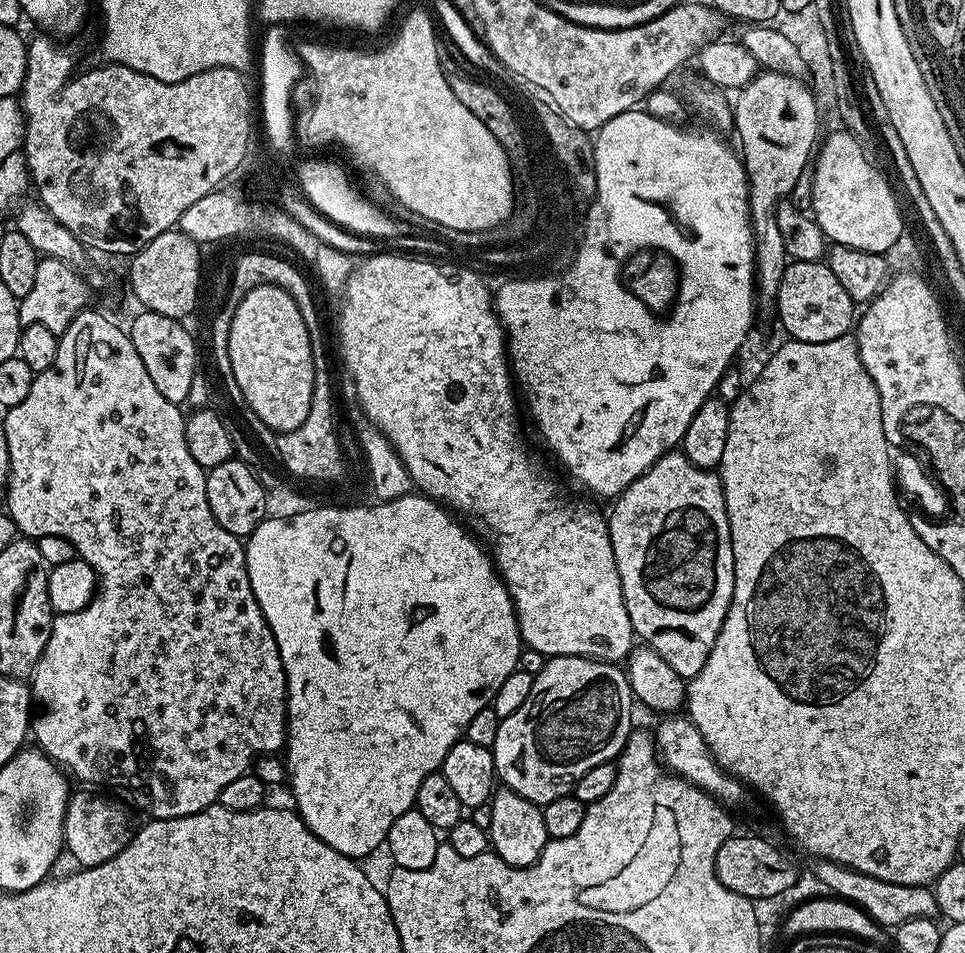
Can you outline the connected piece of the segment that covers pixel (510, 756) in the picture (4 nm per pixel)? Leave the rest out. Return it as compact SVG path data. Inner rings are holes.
M554 656L545 659L542 670L532 678L530 694L526 698L526 702L522 702L522 706L518 706L518 710L514 710L514 714L503 717L498 726L498 738L494 738L491 750L499 783L505 788L514 790L514 794L522 794L522 798L541 806L554 802L554 798L569 795L573 786L578 782L578 778L582 778L582 774L586 774L586 770L594 770L594 766L615 761L619 757L625 742L628 741L628 736L634 730L632 704L634 705L632 688L628 685L628 678L623 667L608 664L605 660L591 660L581 656Z

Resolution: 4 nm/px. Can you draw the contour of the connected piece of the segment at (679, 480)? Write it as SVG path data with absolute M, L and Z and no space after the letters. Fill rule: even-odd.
M673 450L665 452L626 490L622 490L619 496L611 501L612 513L607 513L608 533L610 542L614 550L614 562L618 566L618 578L622 582L622 594L626 602L626 614L630 614L633 633L640 636L647 647L653 648L666 662L674 669L674 674L685 678L691 678L706 666L706 658L710 658L710 650L714 650L714 642L718 638L718 630L722 630L722 622L728 613L728 607L734 594L734 550L732 549L732 537L730 536L730 526L728 525L728 515L726 514L726 502L724 501L724 487L720 485L720 477L715 471L707 468L694 466L690 458L686 458L683 451Z

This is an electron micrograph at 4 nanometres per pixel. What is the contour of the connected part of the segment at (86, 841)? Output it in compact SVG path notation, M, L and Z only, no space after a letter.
M73 791L69 797L66 808L66 818L63 820L63 836L65 849L73 853L83 868L93 868L120 854L132 841L134 823L132 824L125 808L116 800L104 796L91 796L88 792Z

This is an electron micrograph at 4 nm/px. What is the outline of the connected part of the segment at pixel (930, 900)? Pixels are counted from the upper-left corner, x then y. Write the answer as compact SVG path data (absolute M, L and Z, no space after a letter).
M817 859L812 868L816 880L825 884L833 897L839 897L856 905L877 924L885 929L894 930L902 922L910 918L933 918L937 915L936 893L927 884L918 886L902 886L898 882L882 882L870 874L862 874L858 870L848 868L844 864L836 864L832 860Z

